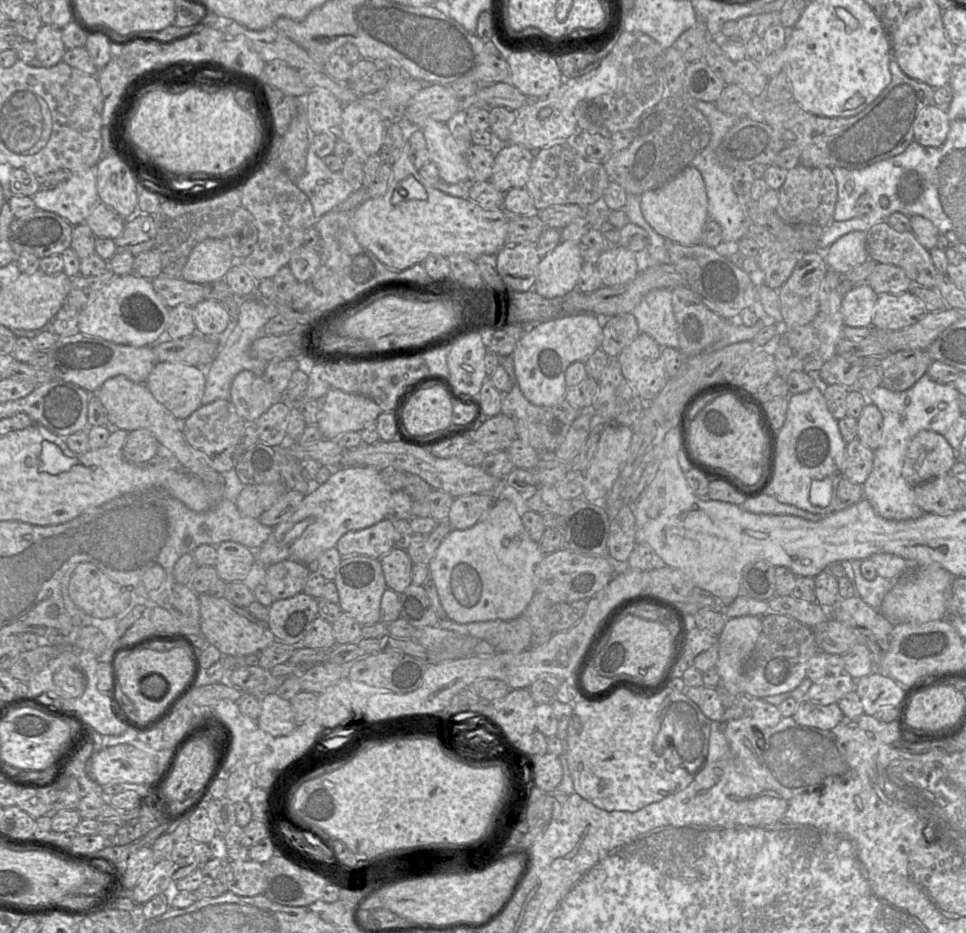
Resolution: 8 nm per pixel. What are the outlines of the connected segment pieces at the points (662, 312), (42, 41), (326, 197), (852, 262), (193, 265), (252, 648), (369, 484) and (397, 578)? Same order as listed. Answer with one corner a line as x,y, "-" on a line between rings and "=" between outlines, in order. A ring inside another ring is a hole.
652,290
631,314
636,318
641,333
652,337
661,347
679,348
671,290
=
44,24
35,40
36,59
42,67
51,67
60,63
67,50
61,37
61,29
=
309,149
305,172
294,180
309,198
317,219
335,209
354,192
340,174
343,162
342,158
333,154
319,158
=
854,231
848,233
821,252
824,253
824,258
830,270
846,274
854,267
869,260
866,232
=
207,238
192,249
181,278
199,284
212,283
223,280
233,265
234,256
229,243
=
198,594
200,602
200,630
208,643
223,655
259,654
276,641
267,621
255,618
246,608
234,605
225,598
=
342,467
330,478
305,495
299,509
287,521
276,526
267,541
255,552
255,562
243,583
260,604
269,607
275,600
265,586
266,569
283,560
297,560
313,564
326,550
335,548
339,539
348,532
368,528
387,518
392,491
384,482
380,471
371,467
=
393,548
380,559
388,589
401,594
412,584
413,563
405,550

